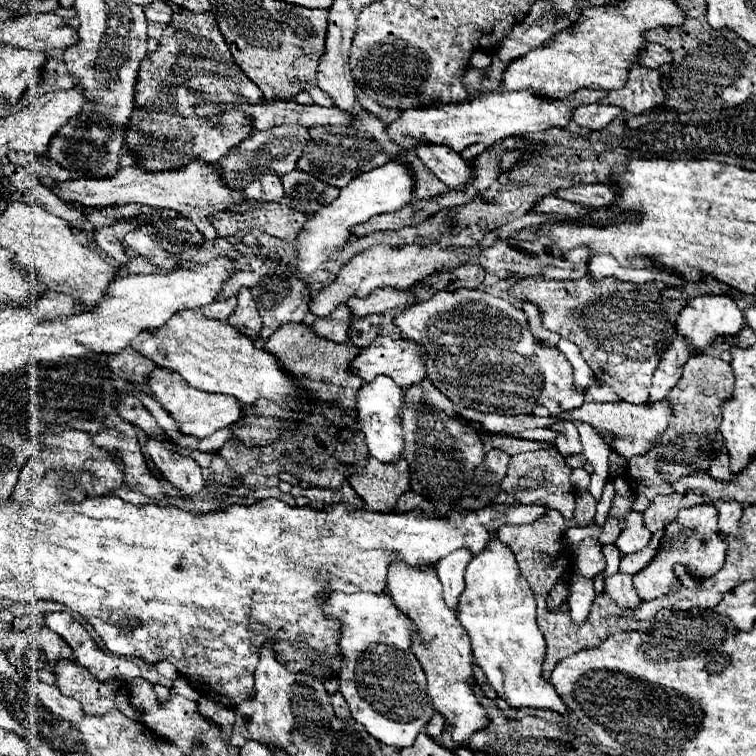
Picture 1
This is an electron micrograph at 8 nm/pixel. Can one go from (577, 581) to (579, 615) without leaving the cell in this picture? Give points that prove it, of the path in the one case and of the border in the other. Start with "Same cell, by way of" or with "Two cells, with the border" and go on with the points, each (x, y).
Same cell, by way of (587, 597)

